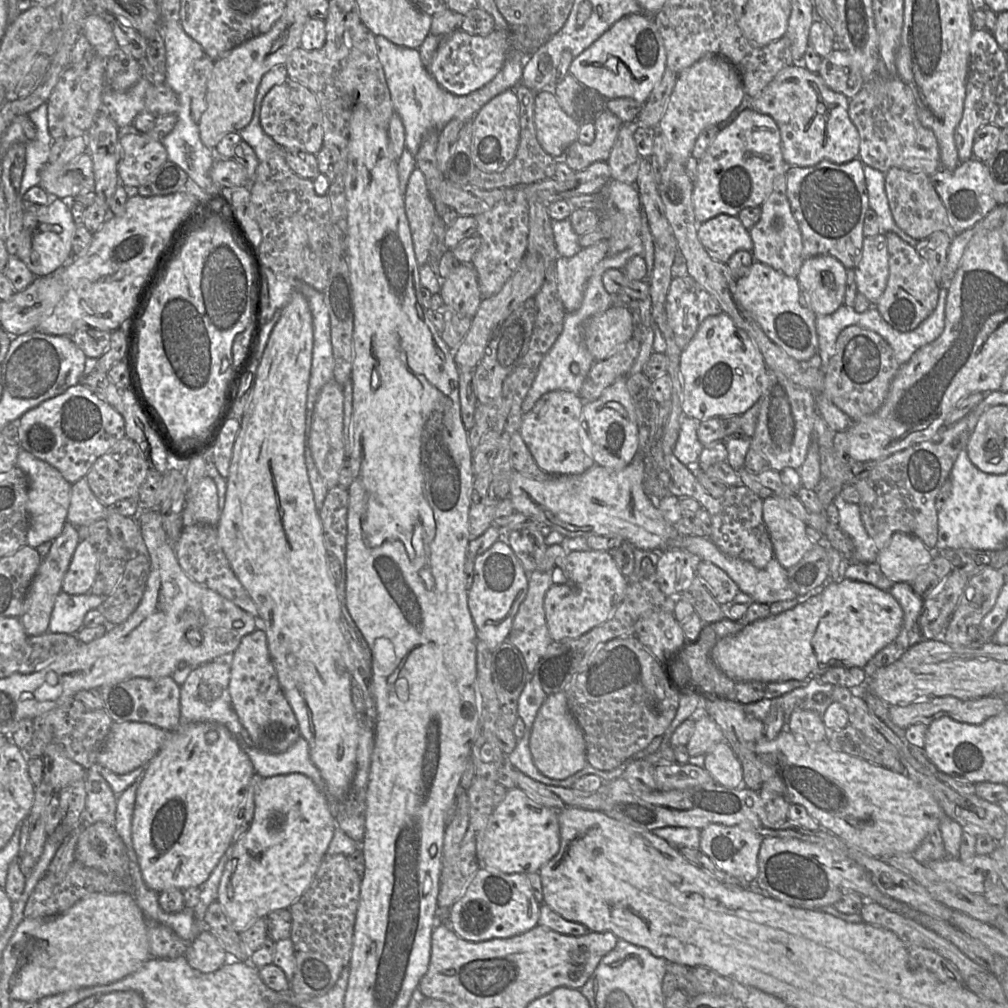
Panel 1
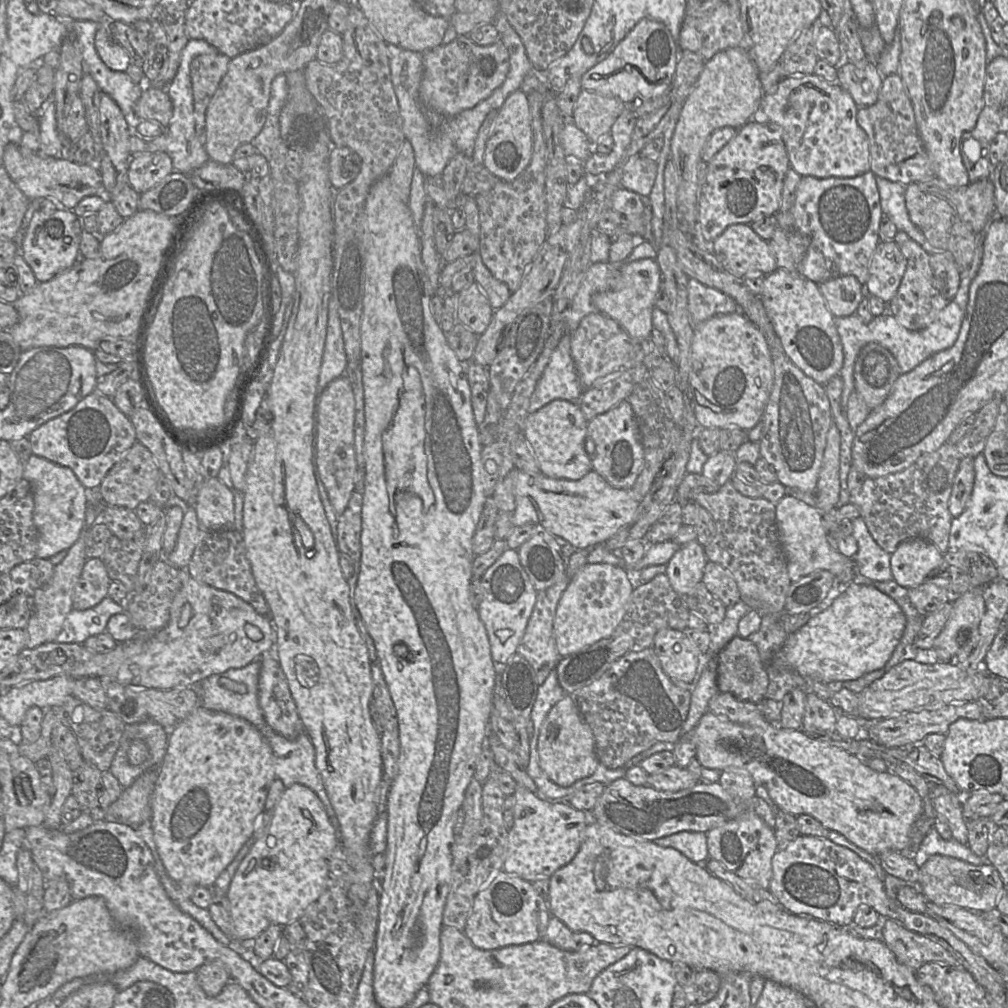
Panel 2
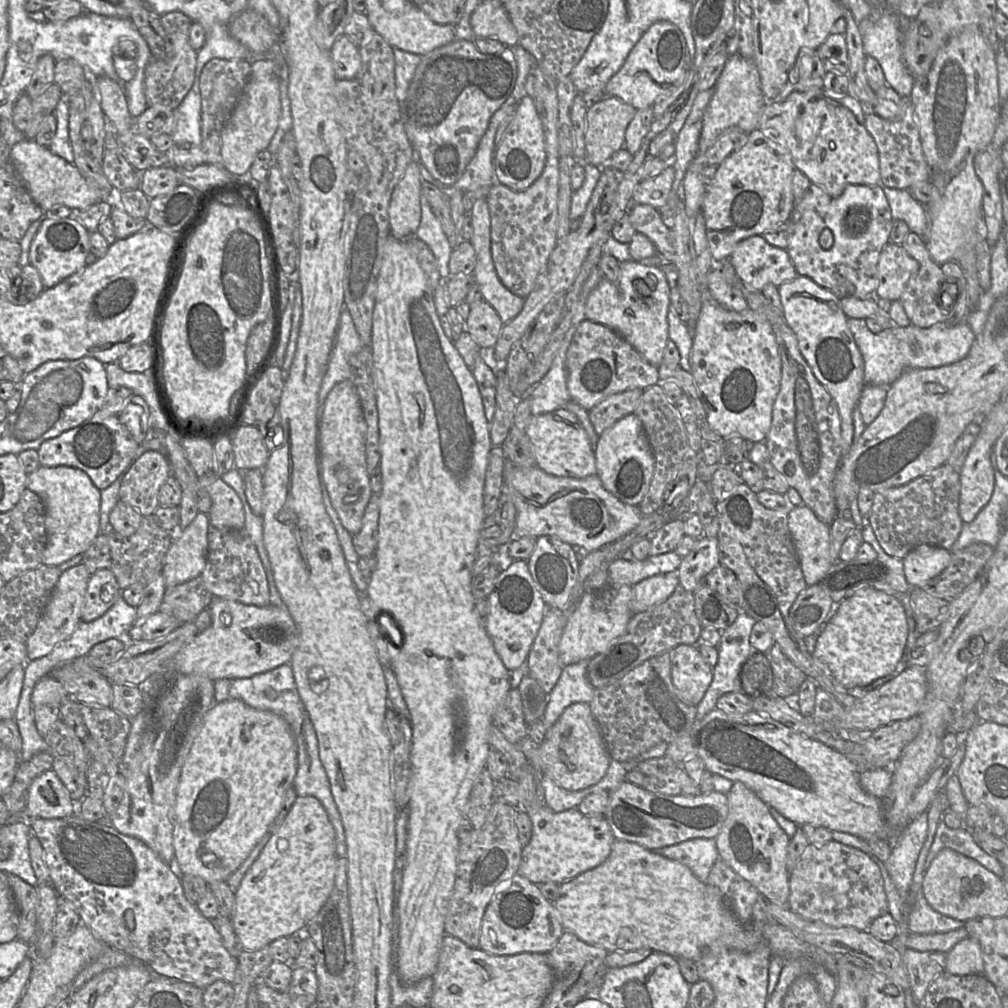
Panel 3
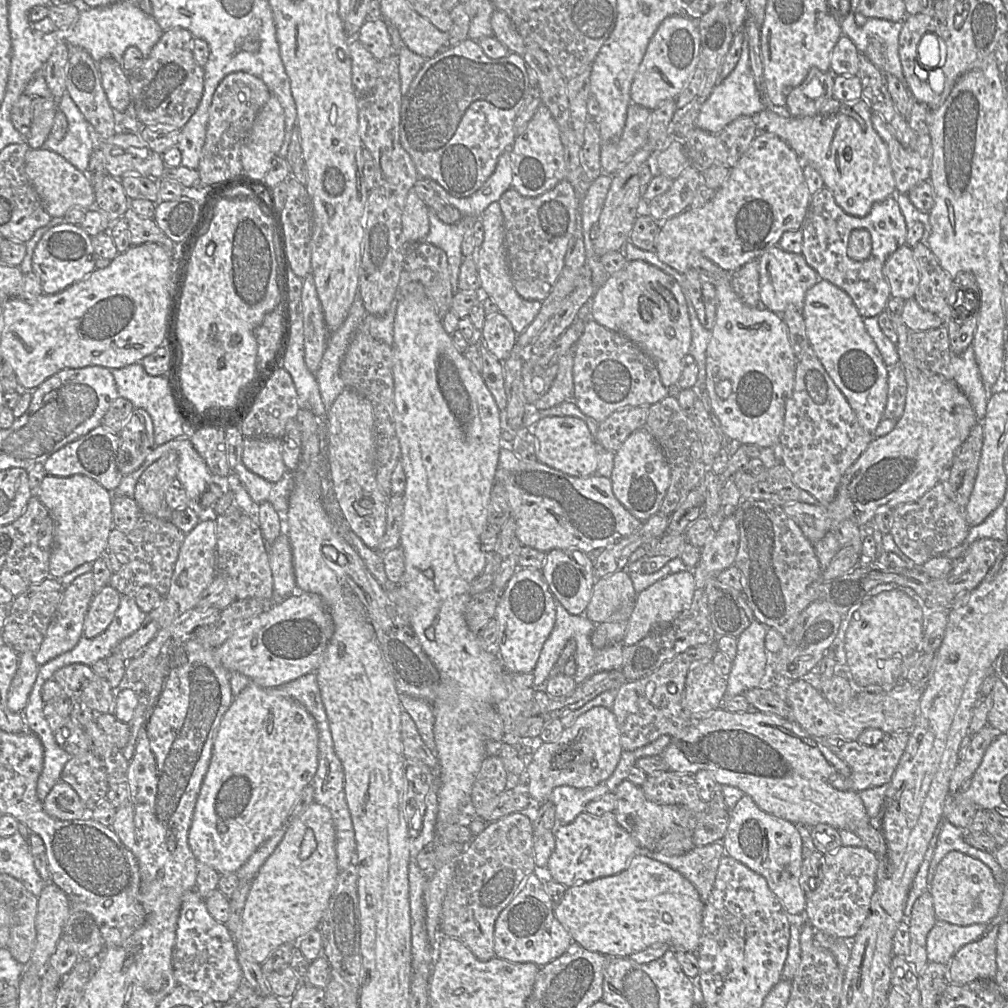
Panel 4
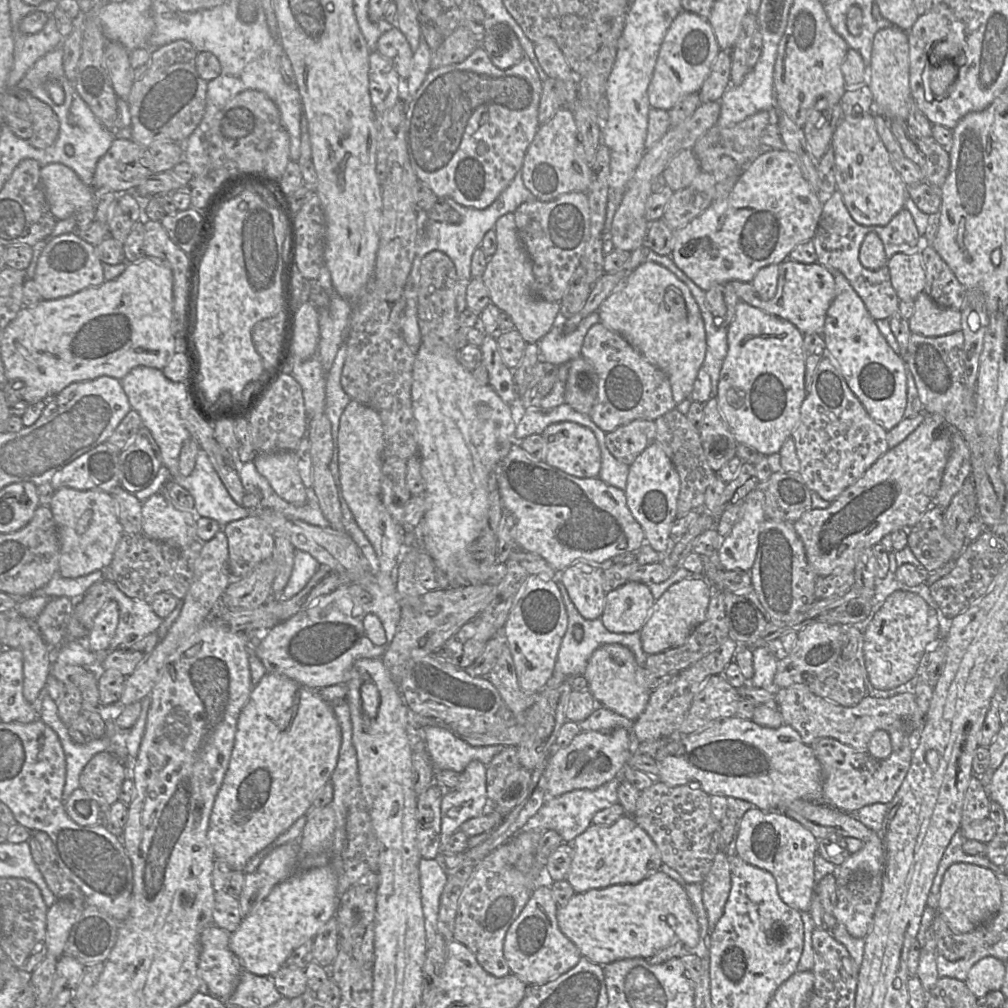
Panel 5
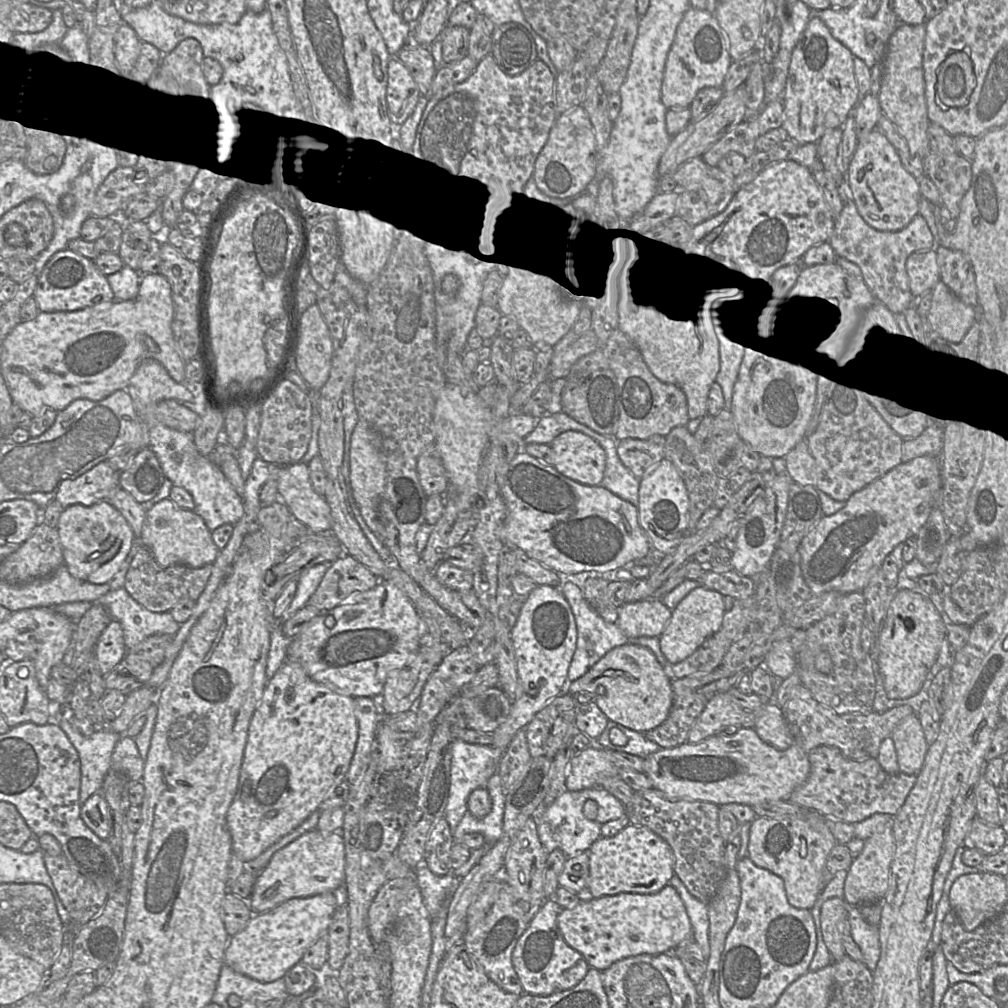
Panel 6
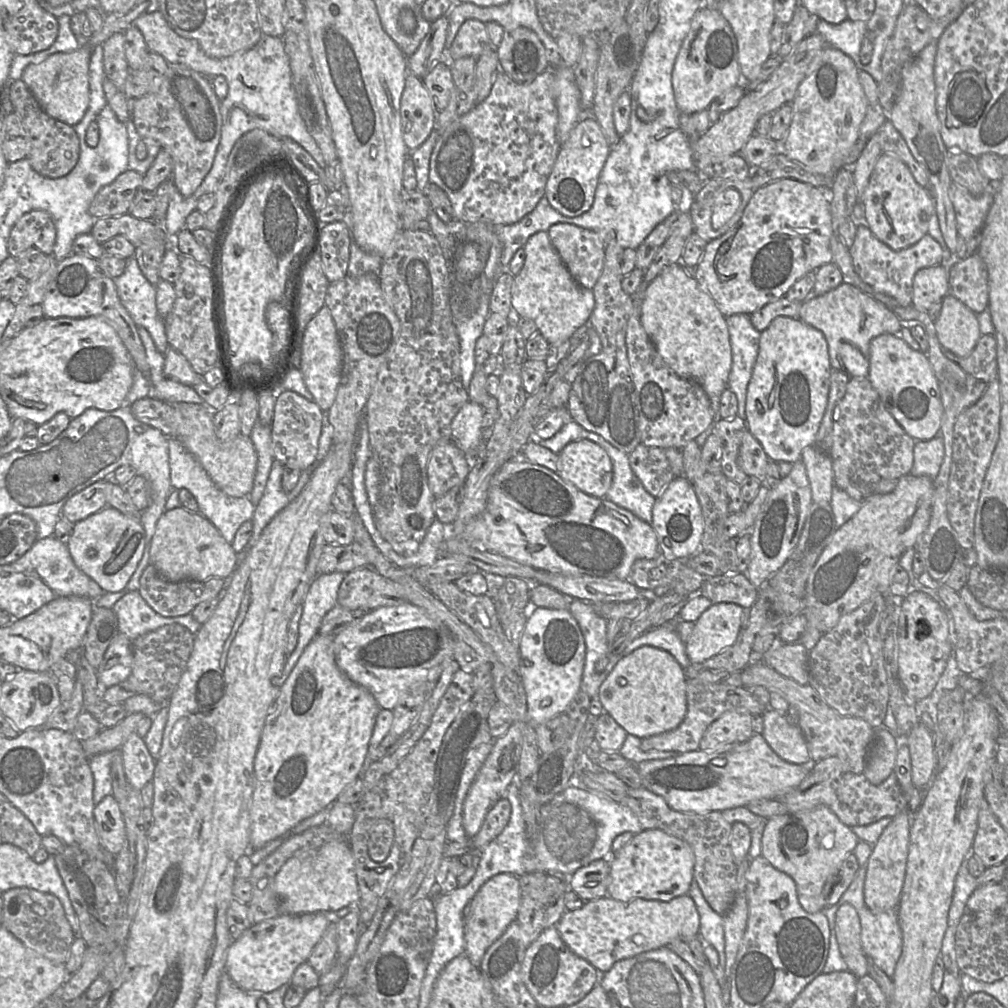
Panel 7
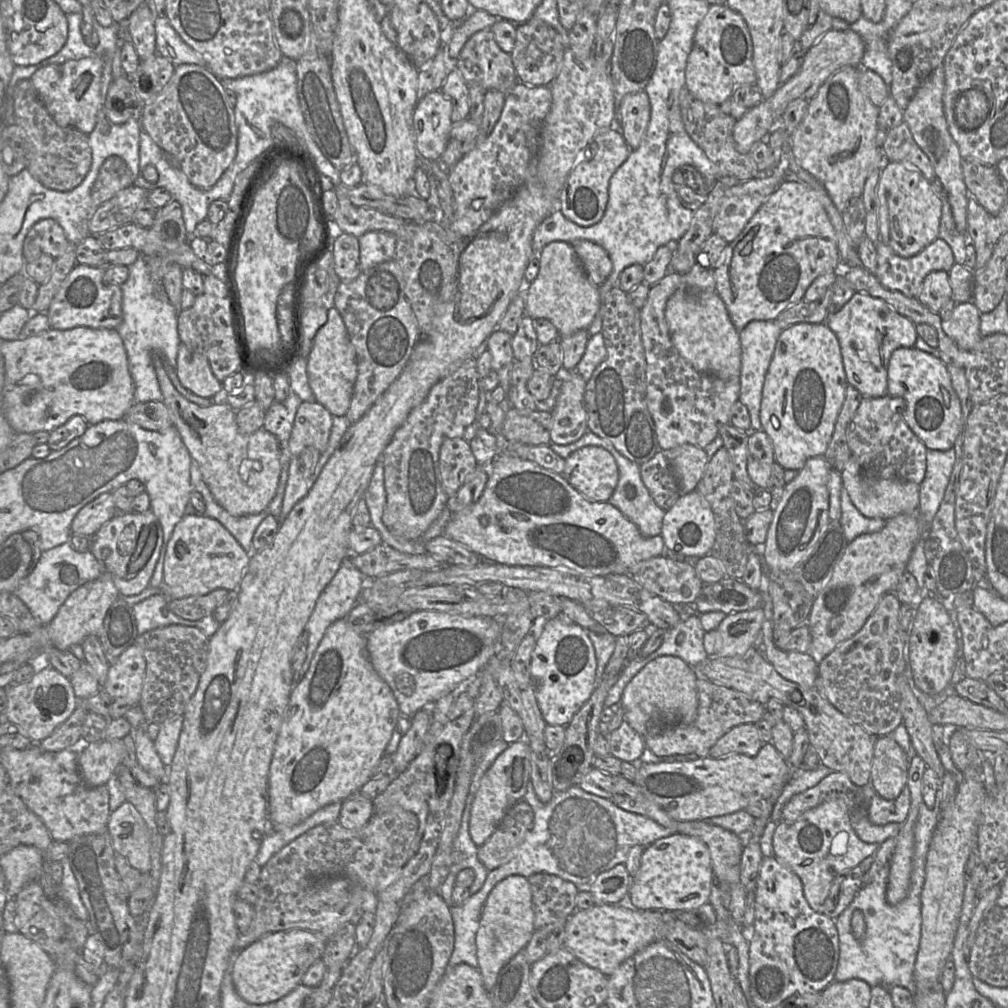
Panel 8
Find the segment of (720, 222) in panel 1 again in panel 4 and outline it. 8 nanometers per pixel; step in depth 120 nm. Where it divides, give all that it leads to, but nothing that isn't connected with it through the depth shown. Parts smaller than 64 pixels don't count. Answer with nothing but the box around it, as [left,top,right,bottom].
[757,246,823,315]

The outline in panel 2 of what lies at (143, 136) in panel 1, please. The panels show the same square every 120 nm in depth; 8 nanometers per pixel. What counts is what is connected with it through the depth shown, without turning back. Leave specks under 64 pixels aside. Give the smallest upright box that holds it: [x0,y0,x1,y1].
[128,152,173,194]

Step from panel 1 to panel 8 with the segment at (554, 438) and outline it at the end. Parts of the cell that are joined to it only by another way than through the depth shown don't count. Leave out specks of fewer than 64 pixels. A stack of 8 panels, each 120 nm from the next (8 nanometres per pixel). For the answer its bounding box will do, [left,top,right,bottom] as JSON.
[562,446,619,502]

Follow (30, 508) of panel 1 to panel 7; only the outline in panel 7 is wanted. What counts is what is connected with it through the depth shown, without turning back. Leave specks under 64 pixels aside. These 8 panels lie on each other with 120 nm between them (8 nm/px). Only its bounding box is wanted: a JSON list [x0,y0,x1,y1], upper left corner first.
[66,505,145,592]

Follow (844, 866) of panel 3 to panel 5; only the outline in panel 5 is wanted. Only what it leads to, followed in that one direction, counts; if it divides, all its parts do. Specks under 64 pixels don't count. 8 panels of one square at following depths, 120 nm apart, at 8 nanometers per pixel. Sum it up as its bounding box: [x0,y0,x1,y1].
[833,875,881,938]

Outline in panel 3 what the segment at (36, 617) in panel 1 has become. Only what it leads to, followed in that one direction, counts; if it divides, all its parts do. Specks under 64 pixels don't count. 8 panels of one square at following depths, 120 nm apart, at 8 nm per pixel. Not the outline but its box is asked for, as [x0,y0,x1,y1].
[25,564,89,661]

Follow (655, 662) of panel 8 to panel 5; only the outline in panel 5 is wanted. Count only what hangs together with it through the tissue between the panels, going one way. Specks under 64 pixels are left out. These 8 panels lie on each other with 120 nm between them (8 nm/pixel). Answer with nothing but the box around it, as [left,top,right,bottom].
[582,644,651,721]

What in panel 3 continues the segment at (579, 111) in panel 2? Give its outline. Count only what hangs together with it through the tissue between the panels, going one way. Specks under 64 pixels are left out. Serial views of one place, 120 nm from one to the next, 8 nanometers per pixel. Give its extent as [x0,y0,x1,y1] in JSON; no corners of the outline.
[584,96,637,168]

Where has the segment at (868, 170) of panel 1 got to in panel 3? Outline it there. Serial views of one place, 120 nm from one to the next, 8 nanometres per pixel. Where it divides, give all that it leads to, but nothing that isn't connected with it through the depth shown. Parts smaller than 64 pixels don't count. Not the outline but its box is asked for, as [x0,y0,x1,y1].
[882,186,927,237]

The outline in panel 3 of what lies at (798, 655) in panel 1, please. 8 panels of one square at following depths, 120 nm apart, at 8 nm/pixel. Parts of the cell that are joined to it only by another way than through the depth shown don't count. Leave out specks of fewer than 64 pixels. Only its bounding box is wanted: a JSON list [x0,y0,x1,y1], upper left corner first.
[812,588,907,687]

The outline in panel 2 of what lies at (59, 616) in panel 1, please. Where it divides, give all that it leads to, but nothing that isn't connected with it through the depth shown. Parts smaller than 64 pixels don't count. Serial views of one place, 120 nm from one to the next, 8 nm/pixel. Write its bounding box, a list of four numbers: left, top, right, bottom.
[56,597,124,645]

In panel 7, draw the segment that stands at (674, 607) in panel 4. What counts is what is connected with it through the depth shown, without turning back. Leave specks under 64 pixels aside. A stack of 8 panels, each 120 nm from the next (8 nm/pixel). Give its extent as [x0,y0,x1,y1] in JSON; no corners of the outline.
[685,603,745,663]

